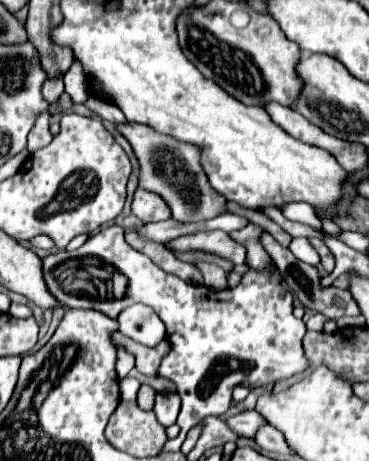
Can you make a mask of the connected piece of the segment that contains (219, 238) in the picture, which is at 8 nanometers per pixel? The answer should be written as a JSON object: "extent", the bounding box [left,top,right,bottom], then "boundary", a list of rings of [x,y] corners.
{"extent":[167,230,245,266],"boundary":[[[221,230],[181,236],[173,242],[169,242],[167,246],[181,250],[181,252],[185,252],[185,250],[205,250],[205,252],[213,252],[213,254],[219,254],[221,258],[231,260],[235,266],[245,264],[245,246],[241,246],[239,242],[235,242],[229,234],[225,234]]]}

